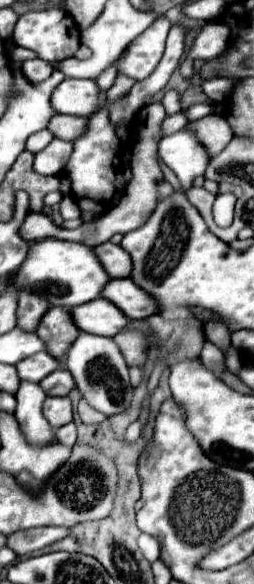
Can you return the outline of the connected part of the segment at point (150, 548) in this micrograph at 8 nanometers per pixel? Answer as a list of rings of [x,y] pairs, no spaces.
[[[141,533],[139,535],[139,549],[141,549],[141,553],[145,555],[147,561],[153,563],[153,561],[159,559],[159,543],[157,543],[155,537],[151,537],[147,533]]]

